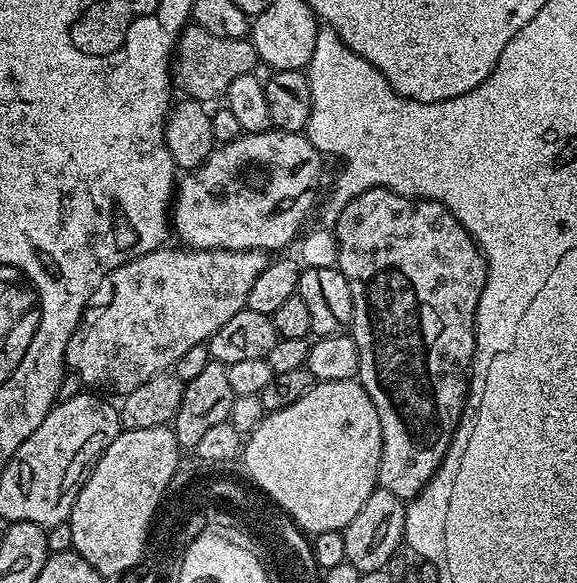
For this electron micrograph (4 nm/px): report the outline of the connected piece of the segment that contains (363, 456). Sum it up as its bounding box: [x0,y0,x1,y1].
[242,378,382,536]

